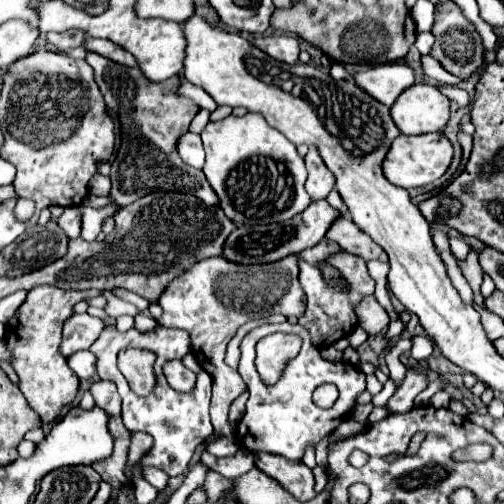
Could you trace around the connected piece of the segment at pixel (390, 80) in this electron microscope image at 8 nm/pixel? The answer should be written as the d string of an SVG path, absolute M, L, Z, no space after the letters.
M380 64L354 74L354 82L374 100L392 106L396 96L414 82L414 72L406 64Z

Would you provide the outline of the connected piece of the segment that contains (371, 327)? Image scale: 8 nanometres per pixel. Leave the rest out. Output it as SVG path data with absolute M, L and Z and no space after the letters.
M374 296L360 302L358 320L360 320L360 326L368 332L368 336L374 336L374 334L382 332L382 328L386 328L390 324L390 318L388 318L386 310L376 302Z

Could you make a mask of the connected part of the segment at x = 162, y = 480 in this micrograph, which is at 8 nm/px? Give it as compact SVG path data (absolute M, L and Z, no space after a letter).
M146 468L144 470L144 478L156 488L156 490L162 490L162 488L166 488L166 484L168 484L168 474L166 472L160 472L158 468Z

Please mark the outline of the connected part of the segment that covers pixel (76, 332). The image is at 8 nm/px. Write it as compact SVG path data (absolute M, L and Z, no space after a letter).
M74 314L64 324L60 354L64 358L70 358L80 350L88 350L98 340L102 330L104 322L100 318L94 318L90 314Z

